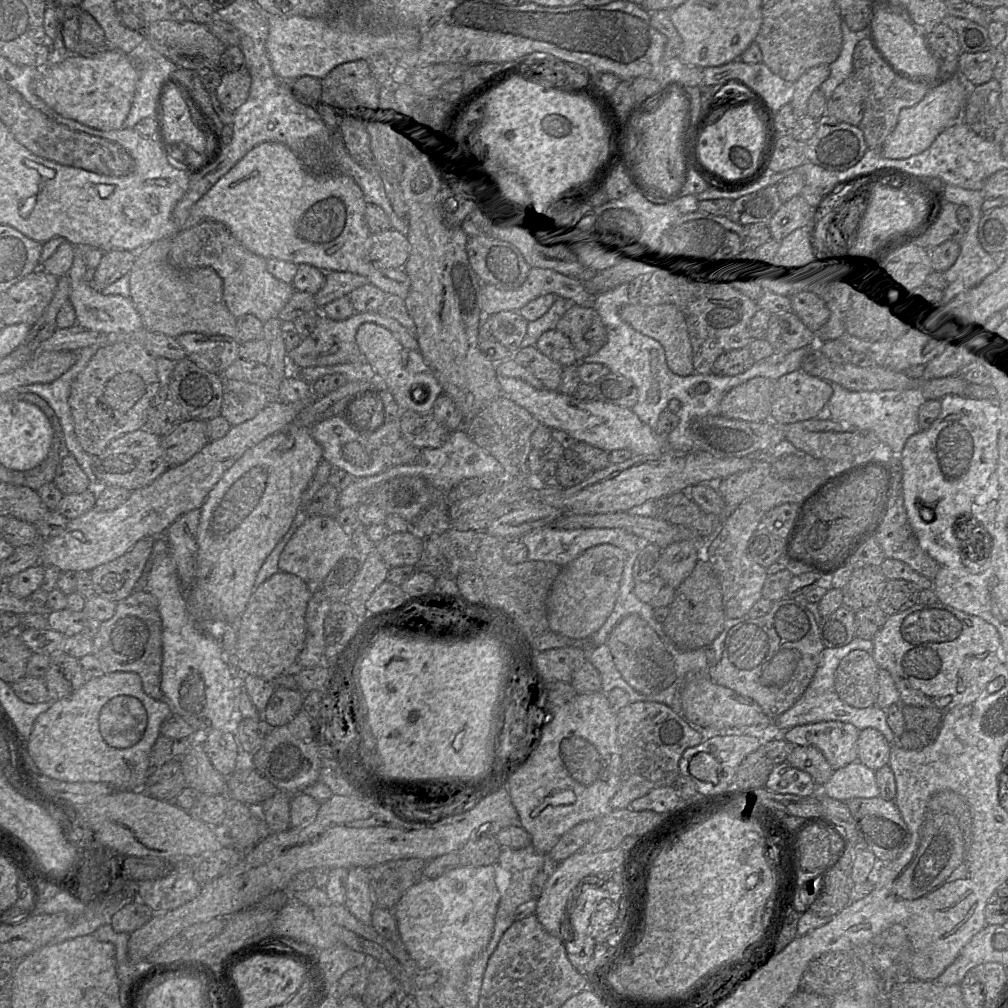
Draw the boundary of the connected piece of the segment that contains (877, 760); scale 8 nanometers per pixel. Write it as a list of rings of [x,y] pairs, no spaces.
[[[875,728],[859,732],[857,750],[858,760],[874,771],[889,764],[891,743]]]

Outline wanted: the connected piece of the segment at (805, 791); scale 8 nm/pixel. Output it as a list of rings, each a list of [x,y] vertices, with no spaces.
[[[784,761],[776,764],[765,786],[774,792],[811,796],[820,792],[812,776]]]

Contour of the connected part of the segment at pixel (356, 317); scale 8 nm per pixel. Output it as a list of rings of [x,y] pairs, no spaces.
[[[356,312],[346,320],[335,321],[322,314],[317,321],[314,331],[305,337],[300,345],[288,352],[290,366],[297,369],[304,369],[311,366],[332,366],[337,364],[354,363],[364,360],[363,355],[356,343],[356,332],[363,323],[375,323],[385,327],[397,338],[403,347],[409,350],[419,350],[416,337],[397,320],[382,316],[377,312]]]

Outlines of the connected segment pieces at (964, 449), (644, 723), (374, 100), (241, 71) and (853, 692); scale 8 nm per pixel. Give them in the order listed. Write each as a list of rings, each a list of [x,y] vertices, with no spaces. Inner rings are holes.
[[[968,395],[944,397],[941,402],[942,412],[938,420],[928,430],[911,436],[897,455],[903,471],[904,505],[920,547],[940,567],[978,573],[983,570],[983,562],[979,560],[989,556],[998,510],[1000,488],[996,469],[1002,409],[998,400],[976,399]]]
[[[661,702],[630,703],[617,712],[617,726],[622,766],[619,789],[610,801],[612,809],[629,808],[633,800],[651,790],[674,785],[680,775],[679,762],[684,751],[704,742],[704,735],[699,730]]]
[[[367,60],[346,62],[336,66],[322,79],[320,102],[369,125],[378,106],[380,89],[381,86],[372,74]]]
[[[241,66],[234,71],[223,72],[215,95],[227,111],[234,113],[247,100],[250,88],[250,73],[245,66]]]
[[[854,650],[840,662],[835,674],[835,686],[841,700],[856,708],[876,704],[879,666],[872,654]]]

